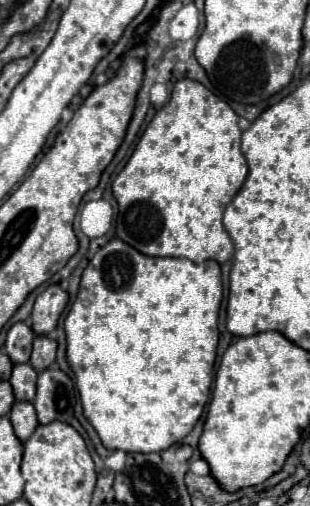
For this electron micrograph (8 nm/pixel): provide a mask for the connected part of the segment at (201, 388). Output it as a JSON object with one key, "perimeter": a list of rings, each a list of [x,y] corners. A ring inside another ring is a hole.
{"perimeter":[[[112,239],[108,241],[88,263],[88,267],[82,273],[80,281],[80,291],[78,297],[66,315],[64,321],[64,331],[66,331],[66,341],[68,341],[68,363],[76,375],[76,385],[80,391],[84,415],[88,421],[94,425],[98,437],[102,439],[106,449],[122,449],[126,453],[158,453],[164,451],[166,447],[182,441],[196,421],[200,419],[204,405],[208,403],[210,387],[212,387],[212,371],[214,371],[214,361],[216,361],[216,347],[218,347],[218,311],[222,303],[222,281],[220,281],[220,265],[216,261],[202,261],[202,263],[192,263],[188,259],[180,257],[148,257],[122,239]]]}

